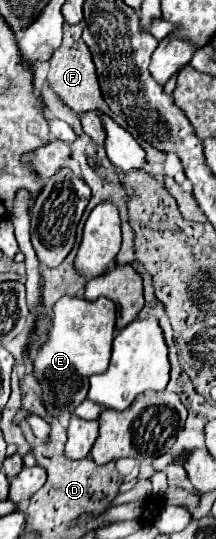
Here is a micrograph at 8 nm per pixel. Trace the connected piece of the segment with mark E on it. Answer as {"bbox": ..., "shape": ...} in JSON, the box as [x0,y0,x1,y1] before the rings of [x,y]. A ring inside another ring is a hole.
{"bbox":[34,296,116,414],"shape":[[[64,296],[54,306],[50,340],[38,350],[34,360],[36,378],[50,386],[50,404],[58,414],[72,414],[72,410],[86,400],[88,378],[108,368],[112,340],[116,328],[116,304],[104,296],[90,302],[76,296]]]}

